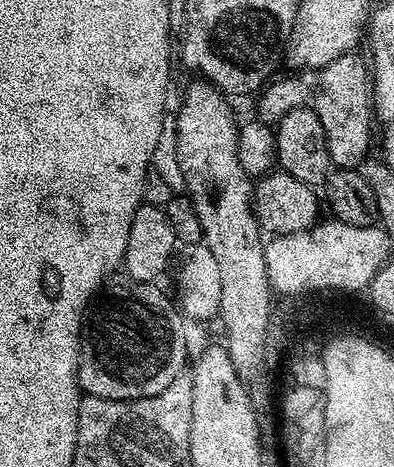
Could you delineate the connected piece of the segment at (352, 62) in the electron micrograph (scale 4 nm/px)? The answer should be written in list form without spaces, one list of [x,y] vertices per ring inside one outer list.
[[[352,52],[333,60],[333,64],[324,66],[318,71],[319,78],[313,82],[313,109],[321,120],[321,128],[325,128],[325,144],[329,148],[332,163],[339,168],[355,168],[364,158],[368,157],[371,146],[371,122],[373,126],[373,111],[375,109],[375,95],[373,93],[373,74],[358,58],[358,53]]]

